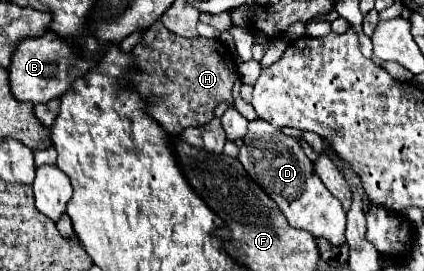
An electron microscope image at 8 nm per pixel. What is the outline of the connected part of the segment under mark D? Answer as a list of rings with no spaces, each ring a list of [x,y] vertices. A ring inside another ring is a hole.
[[[255,119],[247,127],[247,135],[243,137],[237,159],[241,161],[249,177],[257,185],[261,185],[261,189],[277,203],[291,227],[305,229],[315,239],[323,237],[337,247],[345,243],[345,211],[339,199],[335,199],[327,191],[319,175],[315,173],[313,163],[307,159],[295,137],[287,137],[281,129],[263,119]]]

